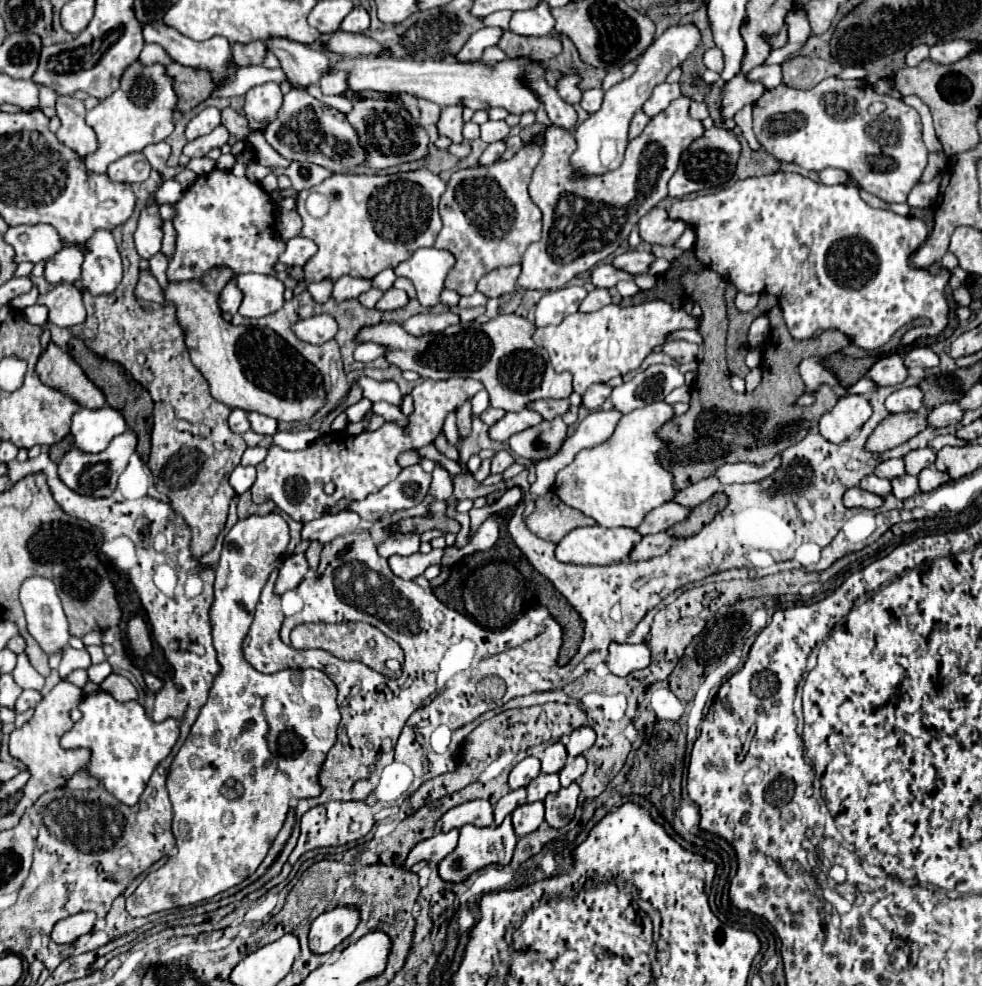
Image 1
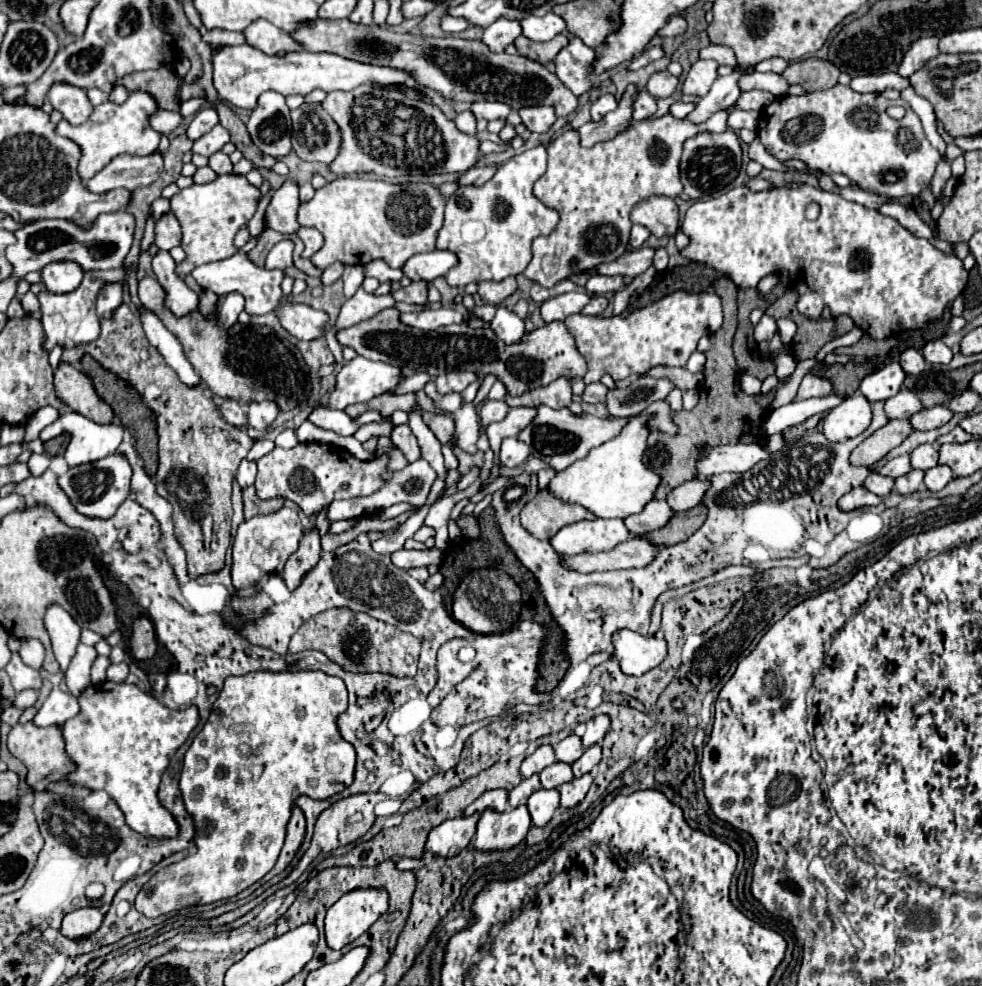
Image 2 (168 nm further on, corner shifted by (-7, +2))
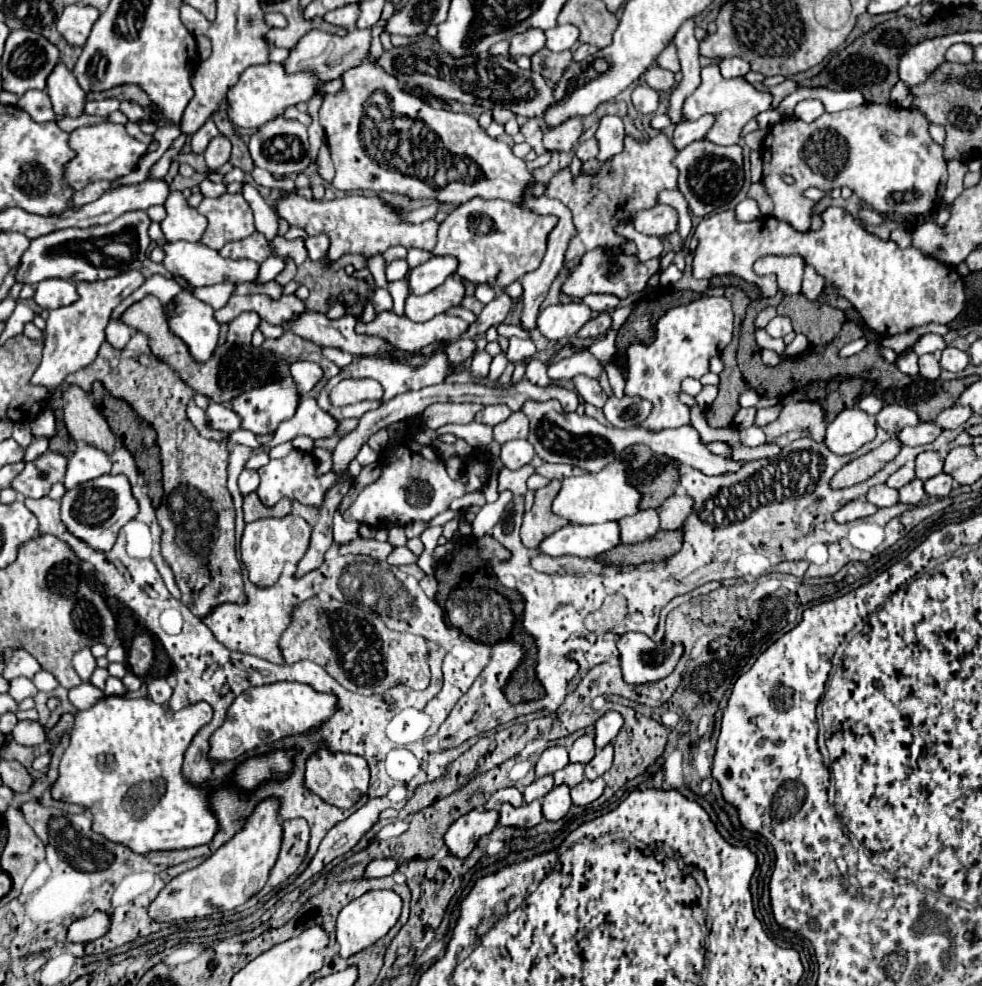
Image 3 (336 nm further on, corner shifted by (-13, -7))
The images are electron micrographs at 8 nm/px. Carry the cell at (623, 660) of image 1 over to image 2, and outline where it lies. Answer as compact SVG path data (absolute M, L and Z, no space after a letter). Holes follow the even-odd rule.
M618 630L612 638L614 656L624 674L642 676L656 668L666 658L666 640L656 636L642 636L632 630Z

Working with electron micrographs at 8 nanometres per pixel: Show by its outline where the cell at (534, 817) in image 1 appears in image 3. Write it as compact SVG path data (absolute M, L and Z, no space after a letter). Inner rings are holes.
M558 785L546 797L542 797L540 803L542 803L542 813L546 821L560 821L572 807L570 789L566 785Z

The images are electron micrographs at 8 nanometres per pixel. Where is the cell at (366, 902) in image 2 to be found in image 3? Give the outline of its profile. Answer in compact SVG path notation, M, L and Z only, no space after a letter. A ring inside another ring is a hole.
M388 889L382 891L368 891L362 897L350 901L338 915L336 921L336 941L340 945L340 957L350 957L370 945L374 945L378 939L382 939L398 921L402 909L402 899Z

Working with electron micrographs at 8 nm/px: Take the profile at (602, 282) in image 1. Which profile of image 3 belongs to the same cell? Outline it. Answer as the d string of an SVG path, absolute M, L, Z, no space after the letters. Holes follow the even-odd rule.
M586 295L582 299L592 311L602 313L602 311L614 311L620 305L620 299L616 295Z

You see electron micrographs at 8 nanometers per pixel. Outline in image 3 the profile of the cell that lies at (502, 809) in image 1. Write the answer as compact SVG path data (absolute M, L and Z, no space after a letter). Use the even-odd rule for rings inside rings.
M546 775L542 779L536 779L532 785L528 785L524 789L524 793L522 793L524 795L524 803L532 803L536 799L542 799L548 791L552 791L552 787L554 787L554 779L550 775Z

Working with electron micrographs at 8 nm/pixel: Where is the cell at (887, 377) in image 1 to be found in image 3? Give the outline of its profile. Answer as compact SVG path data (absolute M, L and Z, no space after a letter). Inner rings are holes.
M922 355L920 359L918 359L918 367L920 367L920 375L924 377L924 379L938 379L938 375L940 375L940 365L938 365L938 359L934 357L934 355Z

